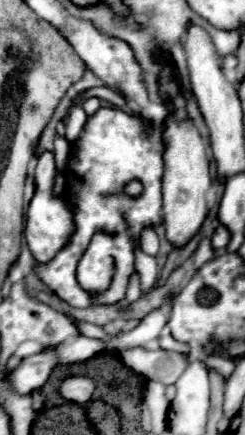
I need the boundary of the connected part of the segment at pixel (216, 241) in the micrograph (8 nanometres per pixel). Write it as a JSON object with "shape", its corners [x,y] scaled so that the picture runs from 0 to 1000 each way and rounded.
{"shape":[[[894,520],[894,524],[878,529],[869,547],[861,547],[861,561],[869,561],[878,575],[902,575],[902,570],[927,566],[927,556],[935,556],[935,533],[927,533],[918,520]]]}

